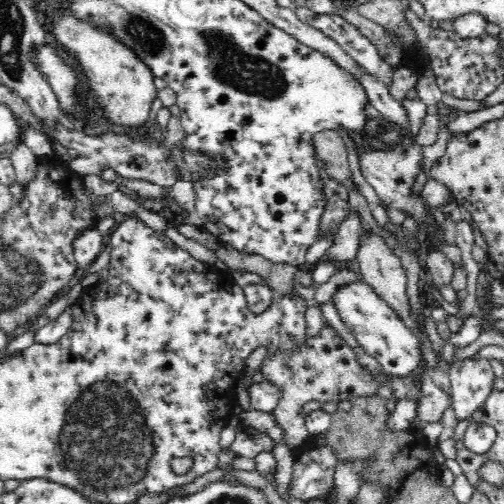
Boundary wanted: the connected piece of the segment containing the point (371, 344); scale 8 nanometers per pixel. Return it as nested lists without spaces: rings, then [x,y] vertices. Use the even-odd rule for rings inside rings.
[[[360,277],[344,281],[335,286],[334,292],[330,294],[330,300],[334,302],[338,316],[350,329],[357,342],[378,360],[386,373],[394,377],[406,377],[416,371],[416,366],[422,359],[418,336],[406,327],[390,305],[378,296],[373,285]]]

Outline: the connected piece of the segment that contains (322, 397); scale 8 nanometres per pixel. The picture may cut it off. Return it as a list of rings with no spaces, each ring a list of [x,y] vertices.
[[[323,327],[319,335],[309,338],[299,353],[293,355],[274,355],[266,357],[260,366],[265,378],[283,388],[283,395],[277,407],[270,413],[274,416],[278,428],[282,430],[282,440],[288,447],[306,447],[307,433],[302,406],[310,400],[334,402],[346,400],[352,392],[374,392],[377,382],[370,372],[362,368],[354,351],[345,343],[334,338],[332,331]]]

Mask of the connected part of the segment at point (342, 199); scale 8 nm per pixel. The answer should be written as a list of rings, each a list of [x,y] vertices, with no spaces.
[[[310,138],[310,145],[312,145],[312,159],[320,175],[320,191],[324,197],[324,210],[318,220],[318,238],[319,240],[330,238],[330,236],[336,238],[342,222],[350,215],[354,215],[349,203],[350,190],[343,182],[332,178],[327,173],[325,162],[315,150],[312,138]]]

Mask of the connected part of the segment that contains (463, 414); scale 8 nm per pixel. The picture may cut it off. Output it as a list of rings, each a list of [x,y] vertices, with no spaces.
[[[488,359],[455,362],[449,370],[453,409],[458,421],[470,420],[479,404],[493,391],[494,371]]]

